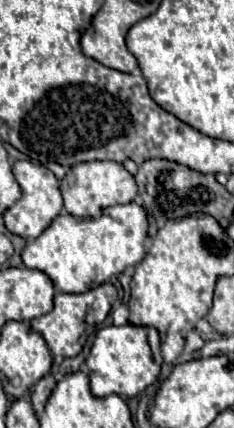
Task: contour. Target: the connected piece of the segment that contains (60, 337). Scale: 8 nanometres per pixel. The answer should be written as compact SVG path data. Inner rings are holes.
M102 283L102 285L98 285L90 291L84 291L84 293L56 291L52 311L42 317L32 319L32 329L44 337L52 355L76 357L82 351L86 339L96 329L96 325L100 325L106 319L114 301L116 301L116 287L112 283Z

